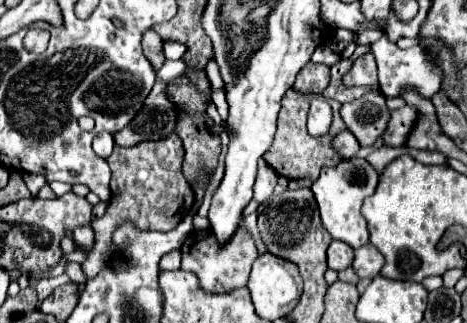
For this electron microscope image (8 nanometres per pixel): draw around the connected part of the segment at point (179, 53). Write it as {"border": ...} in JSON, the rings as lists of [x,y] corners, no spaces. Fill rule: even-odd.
{"border":[[[163,40],[163,52],[166,59],[180,60],[185,54],[185,44],[175,40]]]}

